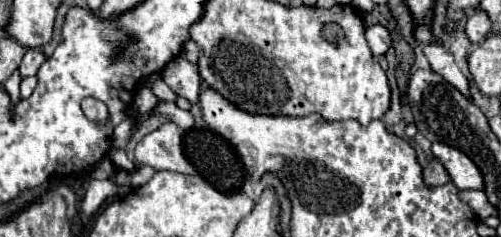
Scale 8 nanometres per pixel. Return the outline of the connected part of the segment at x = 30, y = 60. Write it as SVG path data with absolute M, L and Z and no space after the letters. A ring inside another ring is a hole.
M28 49L26 55L22 57L22 63L20 63L20 73L22 77L28 77L28 75L36 75L40 65L46 61L42 49Z

